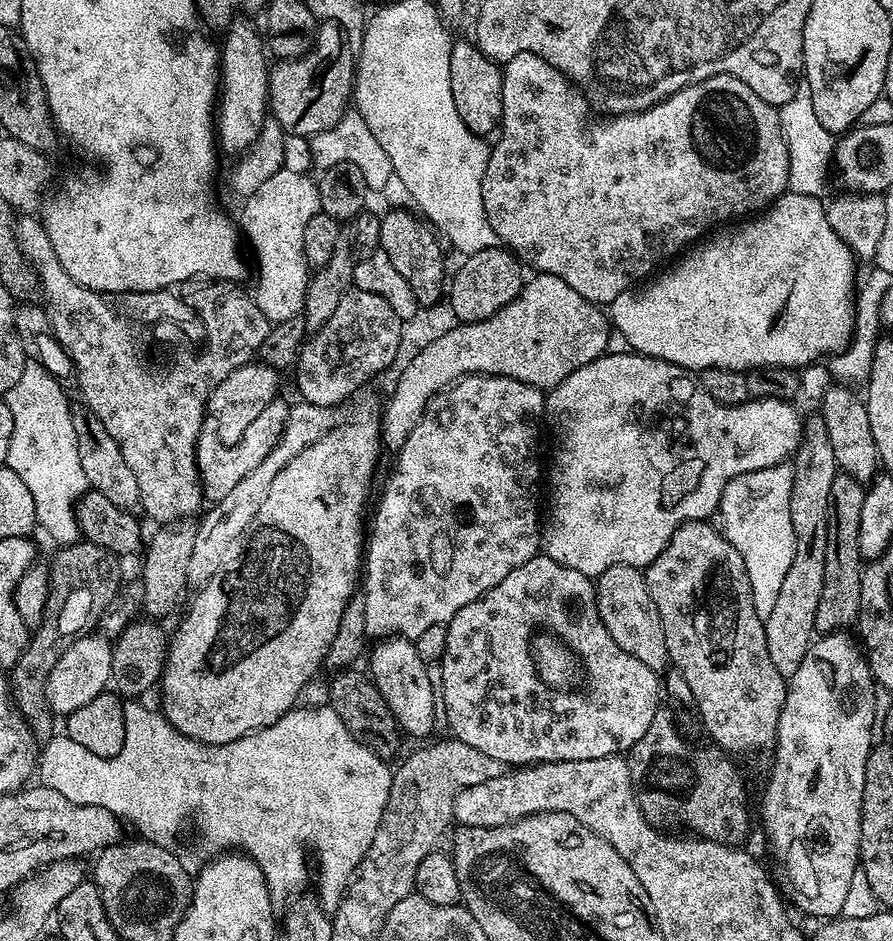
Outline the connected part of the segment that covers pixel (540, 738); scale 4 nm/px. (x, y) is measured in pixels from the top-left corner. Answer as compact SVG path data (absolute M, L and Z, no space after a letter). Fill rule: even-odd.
M543 554L531 556L526 562L522 562L522 566L510 570L510 574L506 574L506 578L502 578L502 582L498 582L498 586L494 586L494 590L482 594L482 598L470 602L470 606L462 606L462 610L458 610L458 614L454 614L454 618L448 624L446 650L444 657L440 659L438 671L440 671L440 676L438 672L438 692L442 697L442 716L443 719L444 716L448 719L448 724L452 727L451 735L457 740L466 742L468 746L474 746L476 750L482 750L484 754L490 754L490 758L498 758L505 766L526 766L530 763L549 764L559 760L606 758L607 756L619 756L627 753L629 748L636 745L638 738L642 738L642 734L646 734L646 730L650 730L650 722L654 722L657 711L661 707L661 677L654 670L650 670L650 666L638 662L638 658L634 658L634 654L626 654L626 650L622 650L622 646L618 646L618 642L614 642L614 638L610 638L610 634L598 614L595 583L586 574L573 568L566 568L554 558ZM535 624L545 624L550 631L557 632L557 634L552 634L559 637L564 647L574 654L579 663L580 660L584 663L584 672L588 675L588 693L585 696L580 692L572 692L573 690L549 688L544 683L543 678L538 675L534 659L534 635L532 636L532 627Z

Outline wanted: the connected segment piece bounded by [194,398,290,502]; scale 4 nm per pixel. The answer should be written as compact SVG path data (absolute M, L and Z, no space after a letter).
M283 398L272 400L270 406L266 406L266 410L262 410L262 414L254 418L254 422L250 422L246 434L242 434L242 438L238 438L236 444L223 444L208 430L200 433L200 437L196 439L194 467L198 473L199 483L202 485L203 495L207 499L209 496L209 501L215 502L226 498L226 494L230 494L230 490L234 490L234 486L238 486L238 482L242 482L246 474L255 470L266 459L266 454L270 454L270 450L274 450L286 426L289 407L289 401L286 402Z

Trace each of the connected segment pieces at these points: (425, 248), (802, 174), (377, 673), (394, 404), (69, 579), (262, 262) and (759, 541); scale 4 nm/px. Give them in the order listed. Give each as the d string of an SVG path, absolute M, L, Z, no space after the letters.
M392 208L380 216L381 236L379 251L390 258L394 270L406 278L414 298L421 306L441 303L446 292L446 272L444 276L444 256L440 253L441 241L437 233L415 211L405 208Z
M803 82L798 86L794 98L779 105L778 111L790 158L787 191L819 197L834 164L834 133L818 122L818 114L814 114L814 98L810 98L810 86Z
M389 636L381 639L380 644L367 657L367 671L378 691L385 700L389 714L396 721L399 729L412 736L428 736L438 720L438 692L434 687L434 676L429 665L418 658L415 643L407 636Z
M536 272L533 277L533 280L532 277L525 279L514 300L502 306L502 310L490 314L490 318L469 324L457 323L456 328L446 329L441 336L434 337L425 348L418 349L409 358L408 365L401 370L392 388L392 397L384 408L384 416L379 417L380 443L385 453L400 452L406 438L410 438L410 430L414 430L424 413L429 411L430 402L463 376L509 376L535 388L551 390L574 374L578 366L586 366L586 362L594 362L608 352L610 320L605 309L582 298L578 290L566 286L566 282L562 282L562 278L554 278L554 274Z
M77 542L55 549L56 557L50 560L48 570L48 601L40 624L35 625L29 635L28 645L22 650L16 665L10 669L12 703L15 709L27 720L28 726L37 741L47 742L52 739L52 719L54 713L46 698L46 682L54 662L70 650L70 646L79 636L85 635L91 626L99 625L102 610L118 594L116 568L112 565L113 557L98 544Z
M280 168L278 174L273 174L259 190L254 190L254 194L243 201L244 220L248 223L248 240L256 251L256 264L260 267L256 272L254 299L258 310L266 314L269 325L286 322L286 318L294 318L303 313L306 286L310 275L310 267L303 252L303 231L306 222L320 212L320 195L316 186L317 181L311 175Z
M791 463L775 464L734 478L726 486L718 509L719 527L725 538L742 554L754 594L754 606L761 618L770 614L782 581L794 562L794 525L790 523L790 490L794 486Z

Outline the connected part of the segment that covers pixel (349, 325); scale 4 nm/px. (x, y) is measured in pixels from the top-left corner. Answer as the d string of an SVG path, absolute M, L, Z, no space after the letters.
M349 290L334 306L334 314L299 349L294 361L299 399L305 404L336 406L343 396L354 395L375 372L384 372L395 362L404 336L400 328L402 321L378 294Z

